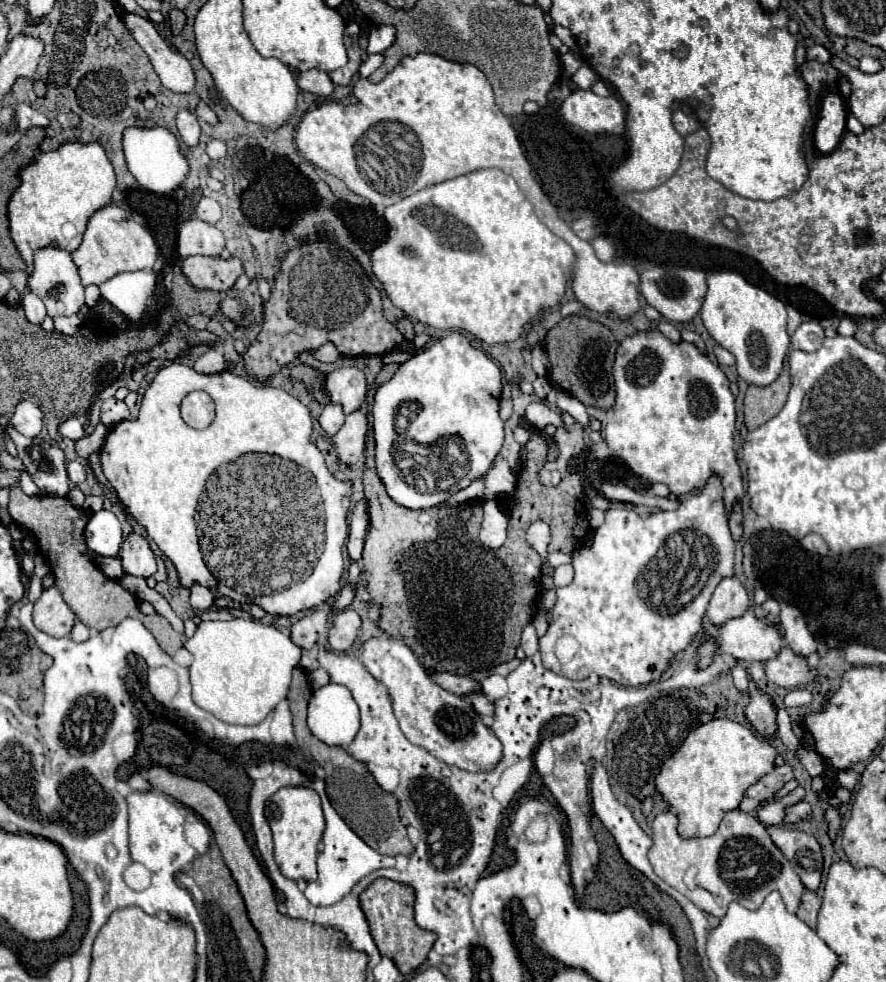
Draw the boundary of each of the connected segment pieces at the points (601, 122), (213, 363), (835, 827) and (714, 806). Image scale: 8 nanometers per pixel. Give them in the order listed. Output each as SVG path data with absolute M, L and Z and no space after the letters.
M573 90L561 104L567 122L595 134L623 134L625 112L615 96L597 96L591 90Z
M209 350L209 352L205 352L197 362L195 362L195 366L193 366L197 372L201 372L201 374L219 374L219 372L223 372L225 370L225 358L223 358L223 354L219 352L219 350Z
M829 807L825 813L826 821L828 822L828 835L831 841L834 841L840 829L841 817L836 808Z
M715 718L689 732L683 744L663 762L655 776L655 790L679 818L679 836L711 836L725 812L737 810L749 786L775 770L777 750L753 728L731 718Z

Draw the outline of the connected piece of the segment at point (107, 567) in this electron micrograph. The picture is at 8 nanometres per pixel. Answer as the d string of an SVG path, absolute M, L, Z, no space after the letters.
M95 556L95 564L99 566L99 570L111 578L111 580L119 580L123 576L123 570L121 570L121 560L115 556L115 558L103 558L103 556Z

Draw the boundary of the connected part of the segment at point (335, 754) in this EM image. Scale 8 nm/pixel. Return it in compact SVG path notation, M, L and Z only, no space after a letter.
M301 670L301 674L297 672L295 682L293 682L287 698L289 698L289 706L291 706L291 714L293 714L295 738L309 748L313 760L325 770L327 796L329 796L333 808L337 810L337 814L345 820L345 824L379 854L385 854L385 856L397 856L397 854L409 856L409 854L413 854L415 846L409 842L407 830L399 818L399 800L391 792L381 790L381 786L377 784L377 780L373 778L373 774L369 772L365 762L351 758L351 754L347 754L347 750L343 746L331 748L331 746L323 744L307 728L305 718L307 718L307 702L311 698L311 686L309 686L309 680L307 680L303 670Z

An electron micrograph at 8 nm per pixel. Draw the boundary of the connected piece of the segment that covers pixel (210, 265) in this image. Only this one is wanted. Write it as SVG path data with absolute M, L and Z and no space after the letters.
M191 256L183 260L181 268L195 288L209 288L217 292L231 290L237 278L245 272L243 262L235 256L227 260L223 260L221 256Z

